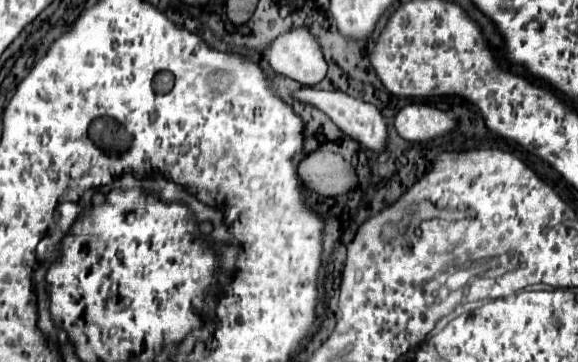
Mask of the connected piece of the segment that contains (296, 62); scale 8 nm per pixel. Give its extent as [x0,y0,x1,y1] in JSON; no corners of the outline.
[267,27,327,85]

